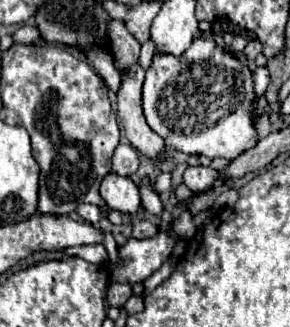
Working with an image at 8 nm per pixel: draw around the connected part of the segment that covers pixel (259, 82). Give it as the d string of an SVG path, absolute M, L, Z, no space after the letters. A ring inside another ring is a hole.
M258 67L256 69L256 75L254 75L254 91L256 94L255 101L258 100L258 97L264 95L266 87L270 83L270 77L268 77L268 69L266 67Z

